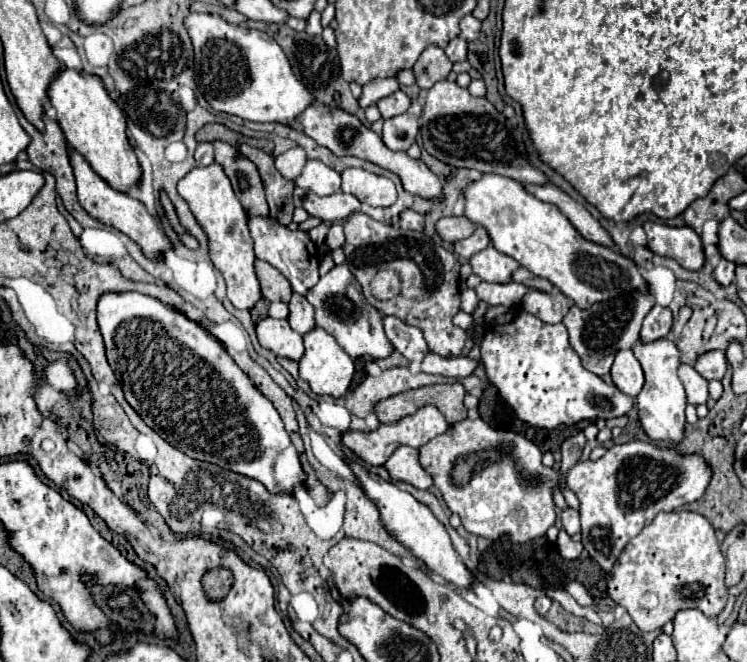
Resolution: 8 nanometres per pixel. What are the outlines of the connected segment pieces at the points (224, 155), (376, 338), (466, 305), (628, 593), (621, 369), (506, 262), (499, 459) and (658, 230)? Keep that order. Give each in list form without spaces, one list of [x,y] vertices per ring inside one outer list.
[[[215,140],[213,146],[215,146],[215,162],[223,166],[245,212],[249,216],[267,216],[269,208],[257,166],[227,142]]]
[[[347,264],[335,266],[329,274],[321,276],[321,280],[313,288],[309,288],[305,298],[315,308],[317,326],[325,328],[351,358],[387,358],[393,352],[393,346],[387,340],[381,324],[381,314],[365,300],[363,294],[359,300],[359,284],[355,276],[349,272]]]
[[[467,288],[465,292],[461,292],[461,310],[463,312],[471,314],[477,308],[477,302],[479,302],[479,298],[477,298],[477,294],[475,294],[473,288]]]
[[[675,510],[659,512],[651,524],[647,524],[621,552],[613,570],[607,576],[607,594],[613,602],[627,608],[633,622],[641,632],[651,632],[663,628],[675,618],[679,610],[699,608],[705,616],[717,616],[727,602],[725,586],[725,560],[715,538],[715,530],[709,520],[697,512]]]
[[[621,350],[621,352],[617,352],[613,368],[611,368],[611,378],[613,378],[615,386],[621,392],[625,392],[625,394],[629,394],[633,398],[641,392],[645,378],[643,378],[641,364],[635,358],[633,350]]]
[[[487,246],[485,250],[473,254],[469,264],[473,268],[473,274],[477,274],[481,280],[485,280],[485,282],[501,282],[501,284],[509,282],[511,272],[515,268],[519,268],[517,260],[497,252],[493,246]]]
[[[461,420],[447,428],[445,434],[435,436],[419,448],[419,462],[431,474],[434,485],[441,490],[441,496],[451,512],[461,516],[461,523],[467,532],[497,540],[501,534],[515,538],[515,544],[533,540],[537,534],[543,536],[555,522],[555,504],[551,498],[551,486],[557,486],[559,474],[553,468],[541,464],[541,450],[525,436],[511,430],[495,430],[485,420]]]
[[[657,222],[643,224],[649,244],[647,248],[659,256],[677,260],[687,270],[701,270],[705,266],[705,252],[699,234],[691,226],[665,226]]]

